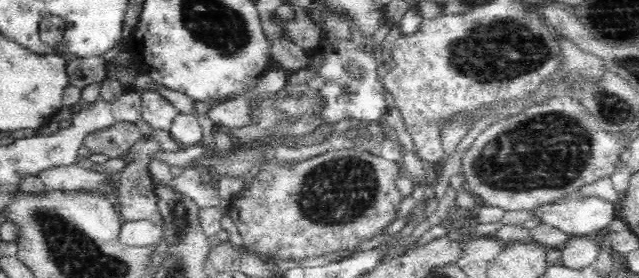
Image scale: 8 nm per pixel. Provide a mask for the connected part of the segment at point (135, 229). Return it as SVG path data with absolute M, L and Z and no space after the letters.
M148 220L126 221L119 237L129 250L150 249L163 241L165 230Z

